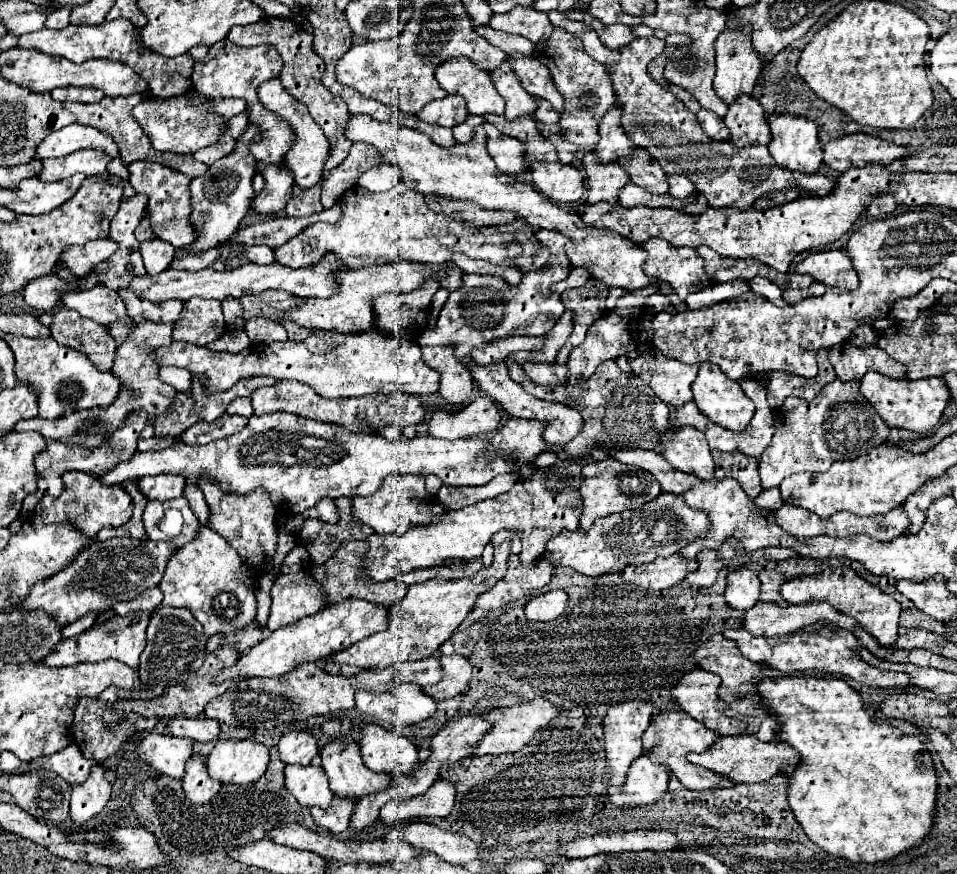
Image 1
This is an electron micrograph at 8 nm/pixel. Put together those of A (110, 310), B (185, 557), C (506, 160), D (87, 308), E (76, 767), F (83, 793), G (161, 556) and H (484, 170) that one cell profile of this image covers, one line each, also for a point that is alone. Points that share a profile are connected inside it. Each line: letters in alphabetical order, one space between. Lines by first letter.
A D
B
C
E
F
G
H

